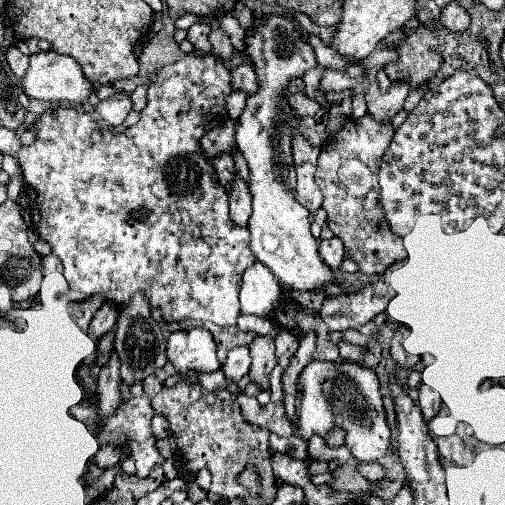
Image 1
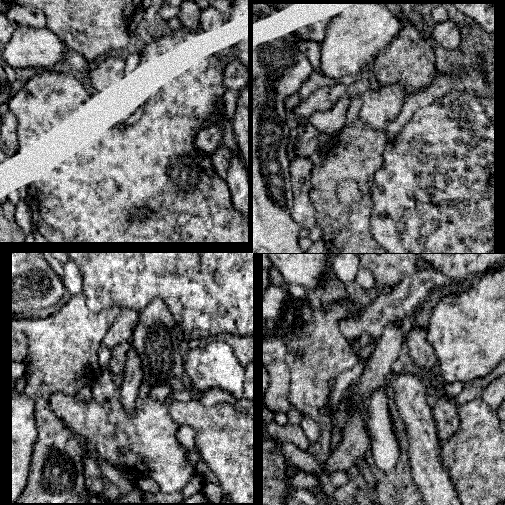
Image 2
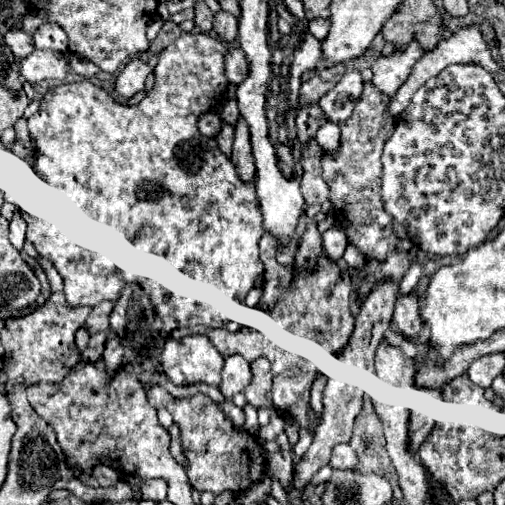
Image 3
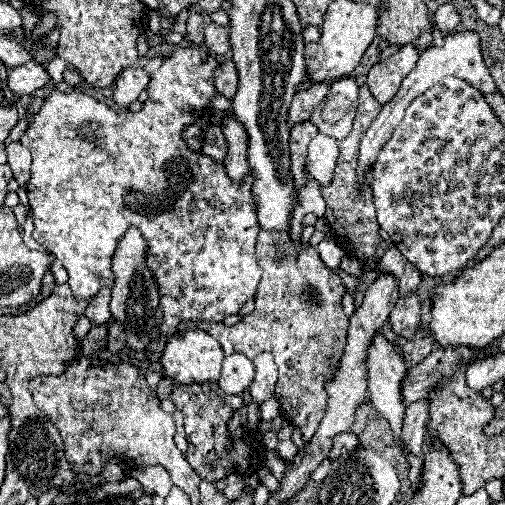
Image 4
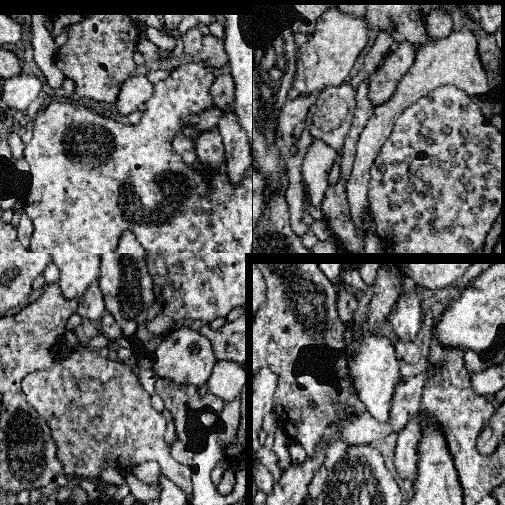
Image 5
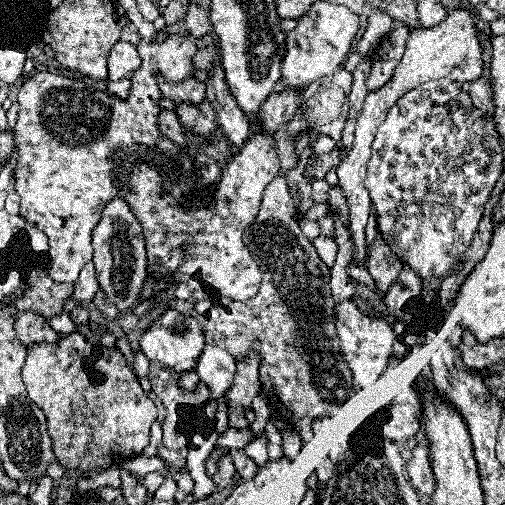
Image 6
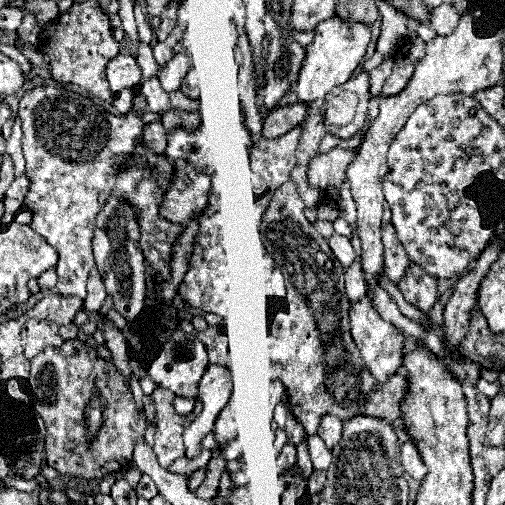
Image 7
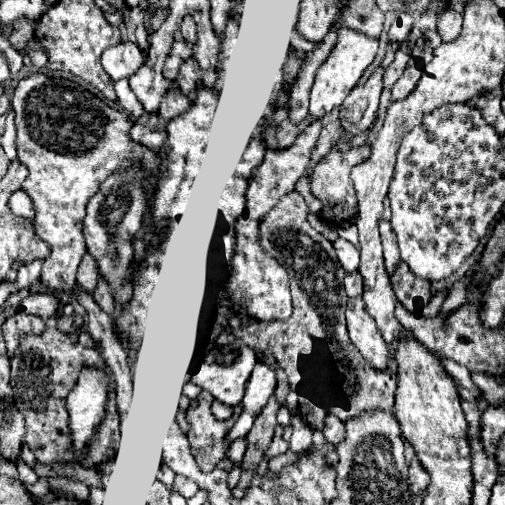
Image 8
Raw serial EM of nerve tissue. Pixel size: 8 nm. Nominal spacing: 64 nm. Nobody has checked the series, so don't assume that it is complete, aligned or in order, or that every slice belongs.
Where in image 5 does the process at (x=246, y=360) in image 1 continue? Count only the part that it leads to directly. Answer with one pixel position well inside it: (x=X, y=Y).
(x=227, y=382)

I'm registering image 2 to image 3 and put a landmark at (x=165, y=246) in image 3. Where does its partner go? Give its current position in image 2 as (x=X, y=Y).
(x=177, y=270)

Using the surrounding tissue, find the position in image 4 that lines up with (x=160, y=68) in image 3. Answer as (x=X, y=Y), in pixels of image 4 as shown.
(x=153, y=84)

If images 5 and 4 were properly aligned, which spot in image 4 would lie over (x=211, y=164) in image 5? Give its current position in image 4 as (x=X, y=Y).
(x=212, y=149)

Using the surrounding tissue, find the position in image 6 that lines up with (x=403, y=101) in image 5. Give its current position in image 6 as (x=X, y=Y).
(x=398, y=89)

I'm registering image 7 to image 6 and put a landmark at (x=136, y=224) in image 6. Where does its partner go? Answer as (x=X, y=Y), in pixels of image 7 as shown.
(x=133, y=235)

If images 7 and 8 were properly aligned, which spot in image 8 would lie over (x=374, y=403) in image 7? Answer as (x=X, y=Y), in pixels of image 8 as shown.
(x=378, y=408)

